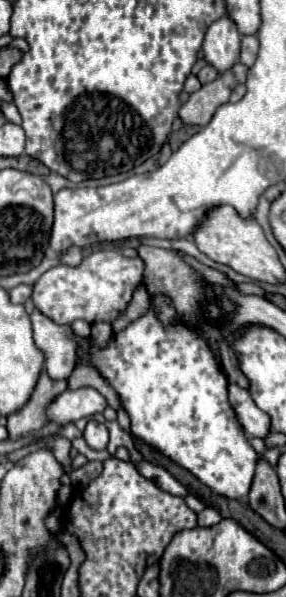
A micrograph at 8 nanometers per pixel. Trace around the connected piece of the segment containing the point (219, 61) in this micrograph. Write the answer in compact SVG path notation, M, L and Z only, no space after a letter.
M229 16L213 22L203 40L203 54L207 64L211 64L219 74L227 72L239 60L239 44L241 34Z

